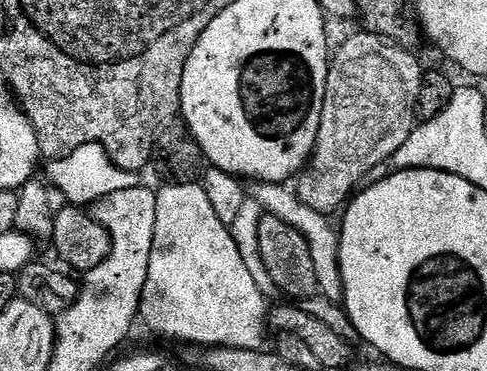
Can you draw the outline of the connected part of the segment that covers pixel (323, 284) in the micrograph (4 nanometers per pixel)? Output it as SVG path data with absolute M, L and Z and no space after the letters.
M254 182L249 189L250 198L253 198L268 213L279 220L287 222L293 228L298 228L308 242L311 250L311 259L314 262L318 290L324 297L340 304L344 300L345 290L343 289L341 261L339 259L339 247L341 245L340 234L336 226L331 225L330 219L324 212L312 209L304 205L298 198L296 192L286 184L280 183L259 183Z

